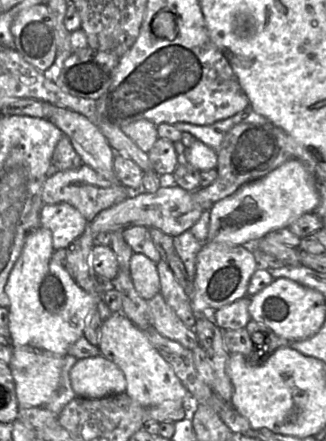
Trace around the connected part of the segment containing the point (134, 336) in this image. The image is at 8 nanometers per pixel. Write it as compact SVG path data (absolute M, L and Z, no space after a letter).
M114 312L103 321L99 349L102 356L122 370L127 381L125 392L134 401L142 406L160 405L166 401L181 402L186 410L185 417L192 419L199 404L182 385L171 365L123 312Z

